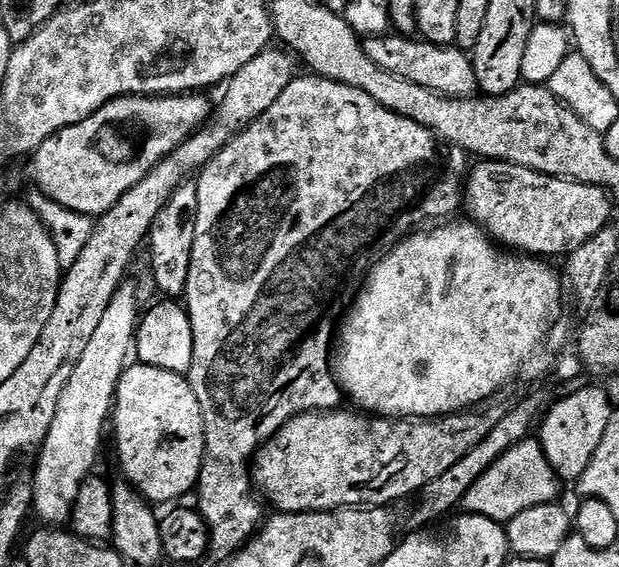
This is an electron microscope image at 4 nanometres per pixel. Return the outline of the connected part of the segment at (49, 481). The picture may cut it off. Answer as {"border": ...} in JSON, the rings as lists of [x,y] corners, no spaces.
{"border":[[[124,285],[111,299],[105,309],[101,323],[97,325],[97,333],[93,333],[93,341],[85,345],[85,353],[81,353],[81,361],[77,361],[77,369],[73,369],[73,377],[69,377],[69,385],[61,392],[57,400],[57,417],[53,417],[53,425],[49,425],[49,433],[43,446],[38,448],[39,464],[35,467],[33,478],[33,511],[44,519],[47,525],[63,525],[71,518],[71,510],[77,501],[77,493],[87,476],[96,470],[95,462],[99,459],[99,450],[103,447],[103,426],[108,426],[109,414],[115,401],[115,390],[119,378],[129,366],[127,354],[131,355],[136,342],[136,328],[141,315],[135,305],[135,291],[130,285]]]}

